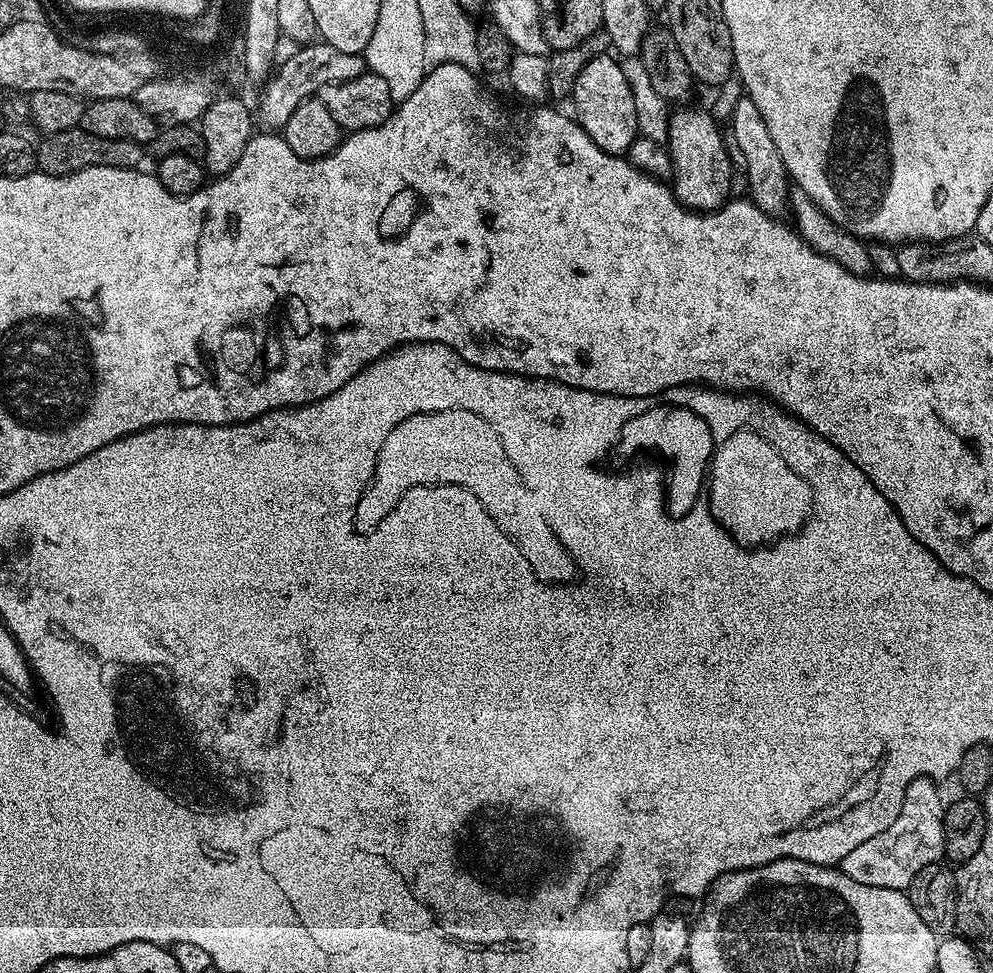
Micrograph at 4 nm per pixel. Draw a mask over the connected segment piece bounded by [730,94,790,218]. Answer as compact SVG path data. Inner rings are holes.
M747 94L741 95L740 99L738 100L737 104L733 108L732 115L730 117L730 124L732 124L732 136L730 132L730 140L731 143L734 145L736 143L735 151L738 153L740 151L740 156L742 159L744 159L744 176L746 179L748 179L748 192L747 195L750 197L752 203L758 205L764 212L767 212L769 216L776 218L781 215L780 211L785 211L785 209L788 208L788 190L790 187L790 181L788 179L788 172L784 168L784 163L782 162L782 154L778 154L778 146L774 146L774 138L770 138L770 129L766 127L766 122L762 118L762 113L758 111L758 106L754 106L754 102L750 97L747 96Z

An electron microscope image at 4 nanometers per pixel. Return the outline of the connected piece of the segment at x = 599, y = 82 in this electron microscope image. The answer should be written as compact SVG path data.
M615 55L594 57L582 66L582 72L578 74L570 95L571 102L576 107L576 123L582 126L582 130L586 130L586 134L590 134L594 146L611 156L624 156L627 153L638 135L638 118L634 114L634 94L630 94L626 74L622 74L620 60Z

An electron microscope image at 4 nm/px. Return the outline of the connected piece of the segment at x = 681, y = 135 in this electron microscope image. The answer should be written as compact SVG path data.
M688 106L677 107L668 118L666 147L672 159L670 187L675 192L676 199L685 208L691 208L694 212L714 212L728 203L733 195L733 153L726 143L725 133L724 136L720 133L721 125L707 107L706 109L684 107Z

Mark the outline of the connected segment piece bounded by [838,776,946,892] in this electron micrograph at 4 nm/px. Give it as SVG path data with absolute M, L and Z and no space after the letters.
M919 776L918 779L908 783L908 789L902 802L902 810L898 810L898 818L894 818L893 824L878 834L878 838L870 838L870 842L862 842L846 854L839 862L839 869L846 874L846 878L854 878L854 882L862 882L862 886L882 886L886 890L898 890L904 892L912 885L918 870L937 863L944 856L944 809L946 800L940 797L936 789L935 779Z

